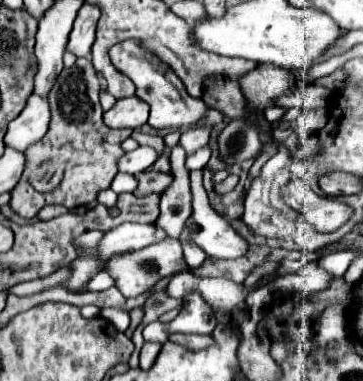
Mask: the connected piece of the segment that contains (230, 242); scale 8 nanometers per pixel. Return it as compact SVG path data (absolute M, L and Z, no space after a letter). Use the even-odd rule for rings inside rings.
M203 170L190 172L190 185L194 212L192 212L192 216L186 220L186 224L184 224L182 234L178 236L178 240L180 240L180 242L184 242L184 240L194 242L194 244L200 246L210 258L238 258L238 256L246 254L248 242L246 242L240 234L236 234L236 232L228 226L228 222L208 204L208 196L203 186ZM192 226L198 226L198 230L192 230Z

